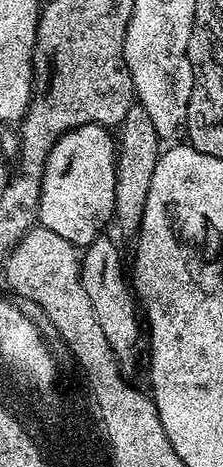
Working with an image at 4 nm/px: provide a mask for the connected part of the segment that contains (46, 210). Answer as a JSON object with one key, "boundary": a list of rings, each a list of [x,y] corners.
{"boundary":[[[81,125],[56,139],[42,172],[38,196],[41,228],[56,231],[76,247],[93,243],[114,216],[117,162],[116,137],[105,125]]]}

